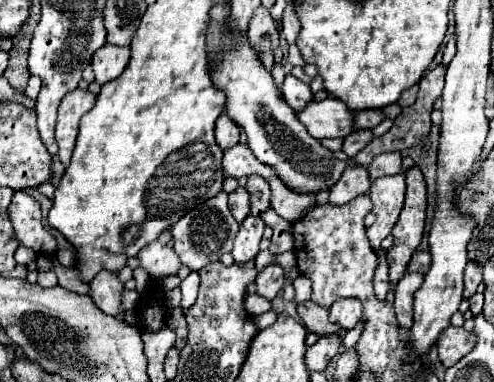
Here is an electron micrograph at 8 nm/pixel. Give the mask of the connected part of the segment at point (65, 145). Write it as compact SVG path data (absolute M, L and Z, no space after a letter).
M75 89L71 91L71 95L67 95L59 107L59 119L57 119L57 131L55 131L55 139L59 145L59 159L61 163L67 167L71 153L75 149L75 139L77 139L77 131L79 131L79 119L93 109L95 105L95 95L89 91L81 91Z

